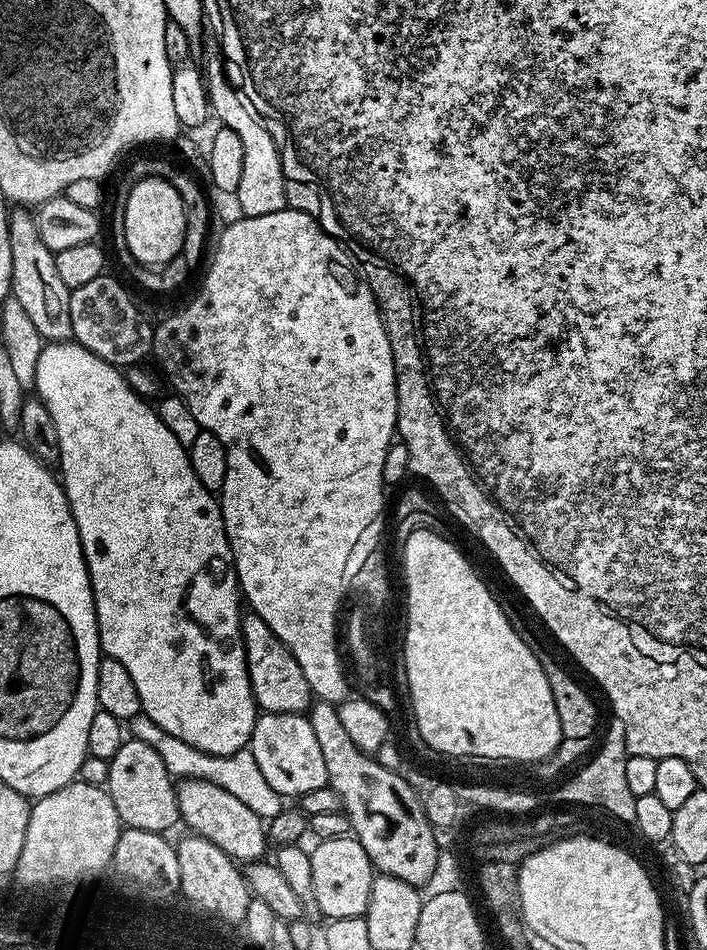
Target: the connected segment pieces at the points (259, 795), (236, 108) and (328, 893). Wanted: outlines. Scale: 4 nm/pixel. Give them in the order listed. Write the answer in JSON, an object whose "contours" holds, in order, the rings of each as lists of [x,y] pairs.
{"contours":[[[[143,712],[128,722],[128,730],[133,739],[146,742],[147,745],[154,746],[158,750],[158,754],[166,764],[168,772],[174,778],[214,782],[215,785],[220,785],[230,794],[234,794],[240,802],[245,803],[255,813],[258,813],[263,820],[272,819],[284,810],[280,793],[273,790],[269,783],[266,782],[266,778],[263,777],[262,770],[259,769],[258,762],[255,761],[251,749],[240,749],[232,755],[208,755],[204,751],[190,746],[189,743],[174,738],[172,734],[162,731]]],[[[215,43],[206,45],[202,75],[204,83],[208,85],[208,103],[211,115],[215,119],[217,116],[223,127],[234,130],[234,134],[238,134],[238,138],[242,138],[242,178],[238,182],[234,200],[241,208],[239,211],[243,215],[274,214],[278,210],[289,207],[290,204],[290,200],[288,200],[289,185],[284,178],[280,151],[267,124],[249,108],[247,100],[240,95],[239,87],[233,81],[232,84],[228,81],[224,68],[226,69],[226,64],[217,45]]],[[[351,835],[339,836],[333,840],[321,840],[315,846],[317,848],[311,849],[310,855],[312,857],[312,873],[314,874],[314,898],[320,907],[320,916],[328,920],[363,916],[368,910],[374,875],[372,863],[364,847]]]]}

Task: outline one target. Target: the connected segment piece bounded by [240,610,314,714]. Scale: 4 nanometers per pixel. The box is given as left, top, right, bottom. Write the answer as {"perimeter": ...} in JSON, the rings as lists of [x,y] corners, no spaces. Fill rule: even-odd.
{"perimeter":[[[248,610],[241,615],[240,629],[244,649],[248,652],[248,677],[257,709],[264,712],[307,713],[314,703],[314,697],[306,682],[306,674],[302,674],[302,666],[298,666],[294,654],[290,654],[278,634],[274,634],[274,630],[270,630],[270,626],[266,626],[266,622],[262,622],[254,611]]]}

